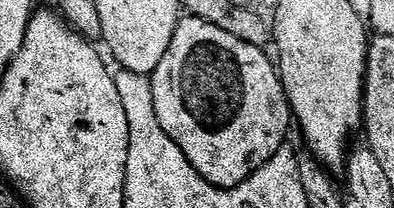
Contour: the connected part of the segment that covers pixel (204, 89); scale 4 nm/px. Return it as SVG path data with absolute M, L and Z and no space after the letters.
M185 16L177 24L158 67L150 74L154 111L162 131L180 148L194 171L218 189L232 189L243 183L280 150L285 140L284 116L287 118L290 113L288 101L273 58L264 53L263 48L239 41L202 19Z

